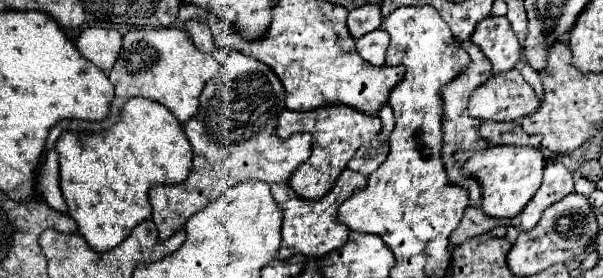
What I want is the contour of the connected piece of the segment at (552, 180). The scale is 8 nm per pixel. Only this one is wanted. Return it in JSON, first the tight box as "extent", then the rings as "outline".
{"extent":[519,160,573,232],"outline":[[[549,160],[545,164],[543,182],[541,182],[537,194],[527,202],[525,210],[519,214],[519,228],[523,232],[535,228],[543,210],[549,208],[551,204],[559,202],[561,198],[565,198],[571,192],[573,192],[573,174],[559,160]]]}

